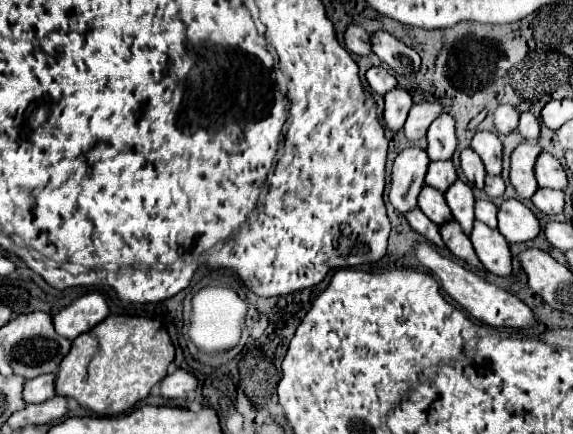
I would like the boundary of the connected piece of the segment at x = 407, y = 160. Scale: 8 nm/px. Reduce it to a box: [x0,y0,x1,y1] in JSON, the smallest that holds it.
[389,147,429,213]

